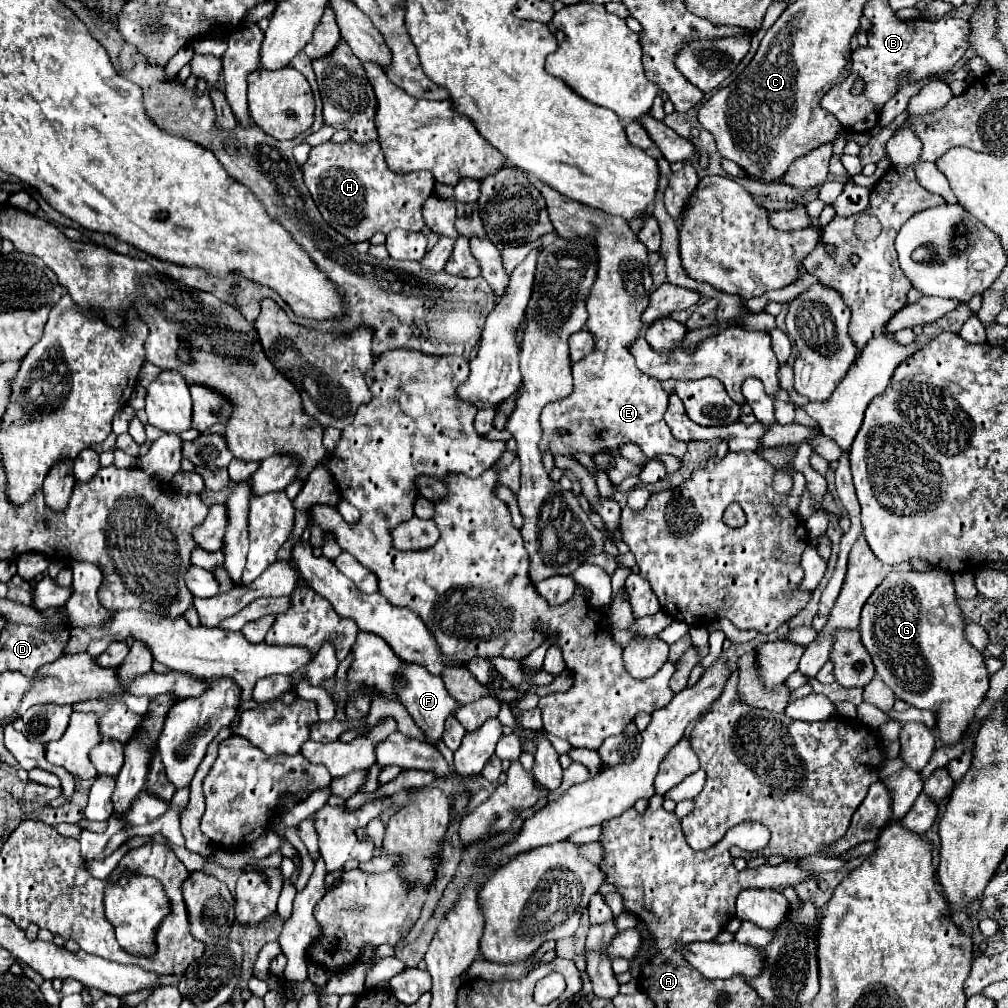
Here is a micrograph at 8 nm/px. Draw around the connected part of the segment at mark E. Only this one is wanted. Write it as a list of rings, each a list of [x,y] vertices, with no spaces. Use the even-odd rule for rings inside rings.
[[[535,182],[539,192],[547,200],[549,218],[555,226],[555,232],[563,238],[575,236],[593,236],[597,240],[597,282],[591,288],[587,298],[587,332],[593,336],[593,352],[583,360],[573,364],[573,380],[575,388],[571,396],[549,404],[541,414],[541,452],[549,450],[553,456],[563,454],[573,458],[577,452],[585,452],[591,458],[605,450],[611,456],[607,466],[607,476],[613,486],[619,486],[627,476],[637,476],[643,468],[635,462],[627,460],[619,448],[623,444],[635,444],[645,454],[645,462],[655,460],[659,454],[671,454],[675,458],[683,458],[687,452],[687,444],[677,440],[669,426],[663,420],[667,408],[667,394],[661,388],[657,378],[645,376],[633,362],[633,354],[629,352],[629,344],[641,334],[641,312],[645,304],[649,304],[651,290],[651,274],[647,266],[647,248],[641,244],[637,234],[627,226],[621,216],[609,216],[607,226],[583,226],[581,214],[561,214],[557,208],[557,192],[547,184]],[[557,430],[567,430],[567,436],[559,436]]]

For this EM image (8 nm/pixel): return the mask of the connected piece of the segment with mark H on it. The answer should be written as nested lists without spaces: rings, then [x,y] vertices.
[[[349,140],[343,144],[325,142],[313,146],[307,162],[303,164],[303,178],[321,216],[353,244],[369,240],[375,232],[389,234],[395,228],[419,232],[425,226],[421,206],[433,192],[435,184],[433,174],[425,170],[403,176],[393,174],[387,168],[383,152],[375,140],[369,144]]]

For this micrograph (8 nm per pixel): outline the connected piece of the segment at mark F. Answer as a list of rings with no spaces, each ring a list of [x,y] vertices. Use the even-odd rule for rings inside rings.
[[[405,664],[403,676],[405,676],[405,684],[403,684],[401,692],[399,692],[399,698],[401,698],[403,706],[407,708],[407,712],[411,714],[411,718],[415,720],[415,724],[417,724],[417,726],[421,728],[421,732],[425,734],[427,742],[429,742],[431,746],[435,746],[435,744],[441,740],[445,718],[459,708],[459,706],[457,706],[457,700],[451,698],[451,694],[449,694],[449,690],[445,688],[443,680],[441,680],[439,676],[431,676],[423,666]]]

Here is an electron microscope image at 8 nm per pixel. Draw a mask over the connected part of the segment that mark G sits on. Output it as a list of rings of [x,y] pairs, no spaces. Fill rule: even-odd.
[[[947,570],[927,572],[891,572],[865,602],[861,612],[861,642],[873,658],[879,678],[895,692],[897,698],[915,708],[925,708],[937,718],[937,732],[943,746],[953,746],[975,722],[975,710],[989,690],[989,672],[981,652],[967,644],[963,636],[965,620],[955,602],[953,576]]]

